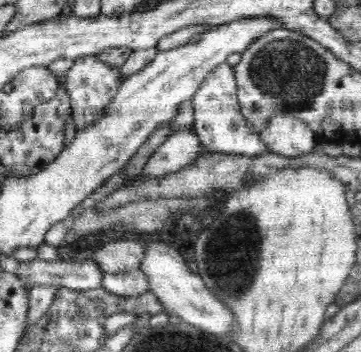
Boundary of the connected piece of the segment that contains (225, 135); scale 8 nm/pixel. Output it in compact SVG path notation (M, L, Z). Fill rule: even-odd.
M227 62L219 64L198 86L192 98L194 129L206 150L213 153L259 156L267 153L265 144L240 113L234 67Z

